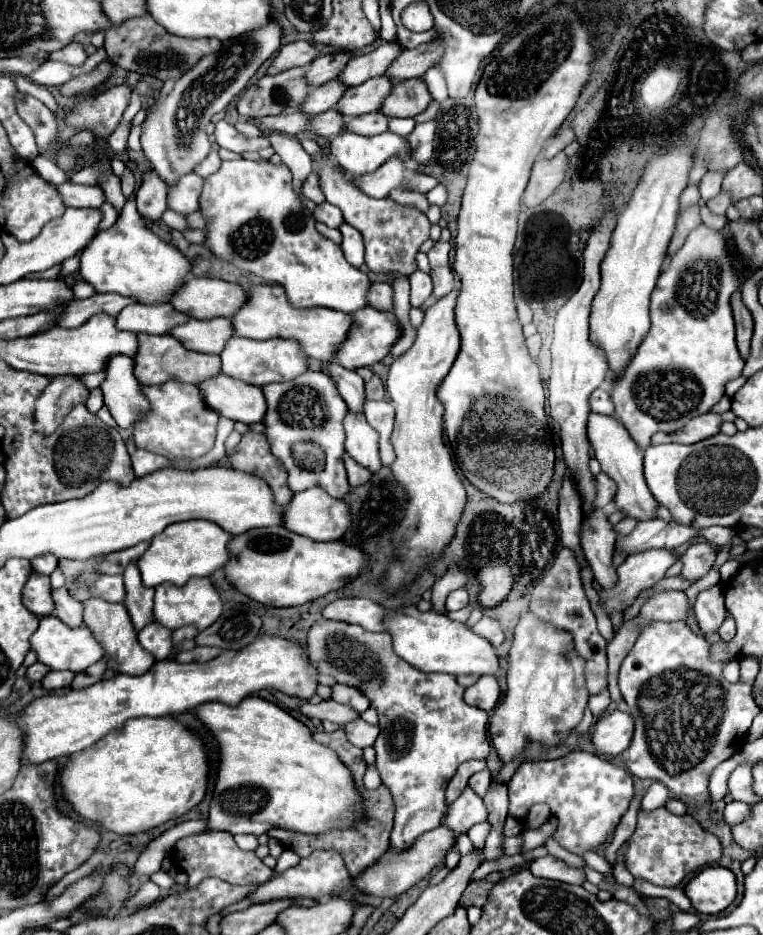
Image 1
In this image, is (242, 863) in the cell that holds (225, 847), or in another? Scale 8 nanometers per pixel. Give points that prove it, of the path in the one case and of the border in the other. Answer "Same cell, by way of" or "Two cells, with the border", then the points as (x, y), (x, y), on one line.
Same cell, by way of (227, 862)

